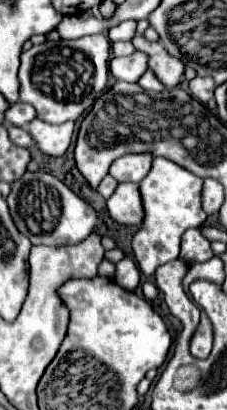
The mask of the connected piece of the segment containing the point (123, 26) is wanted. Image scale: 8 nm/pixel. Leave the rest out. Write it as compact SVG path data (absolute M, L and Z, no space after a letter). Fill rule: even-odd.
M124 21L114 29L108 29L110 41L130 41L136 35L136 21Z

